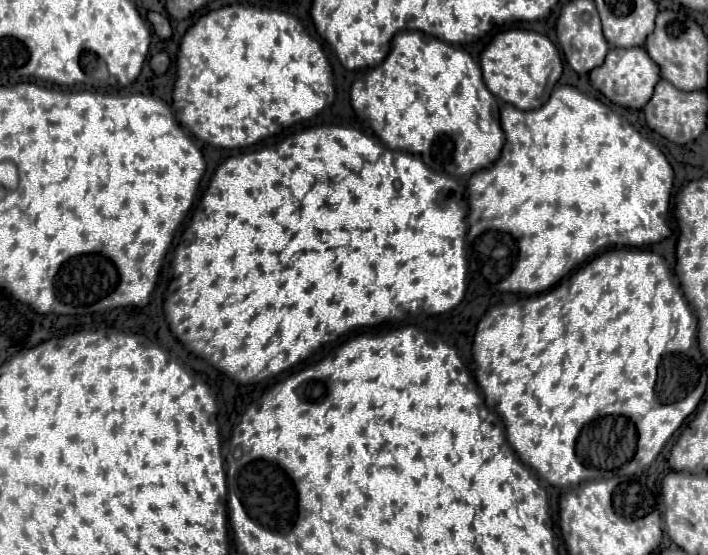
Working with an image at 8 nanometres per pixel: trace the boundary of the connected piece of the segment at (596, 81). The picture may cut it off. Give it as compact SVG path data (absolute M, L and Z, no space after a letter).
M632 47L632 49L610 49L606 55L606 61L602 67L596 67L590 73L590 83L594 89L598 89L604 97L608 97L612 103L630 107L630 109L642 109L652 93L656 83L660 81L660 67L650 59L644 47Z

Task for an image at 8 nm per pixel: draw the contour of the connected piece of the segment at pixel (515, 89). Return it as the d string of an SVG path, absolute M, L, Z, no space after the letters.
M522 29L498 33L484 49L480 57L480 67L486 87L500 101L510 103L518 109L542 107L542 103L546 103L546 99L550 97L550 93L562 77L562 59L556 45L546 35Z

